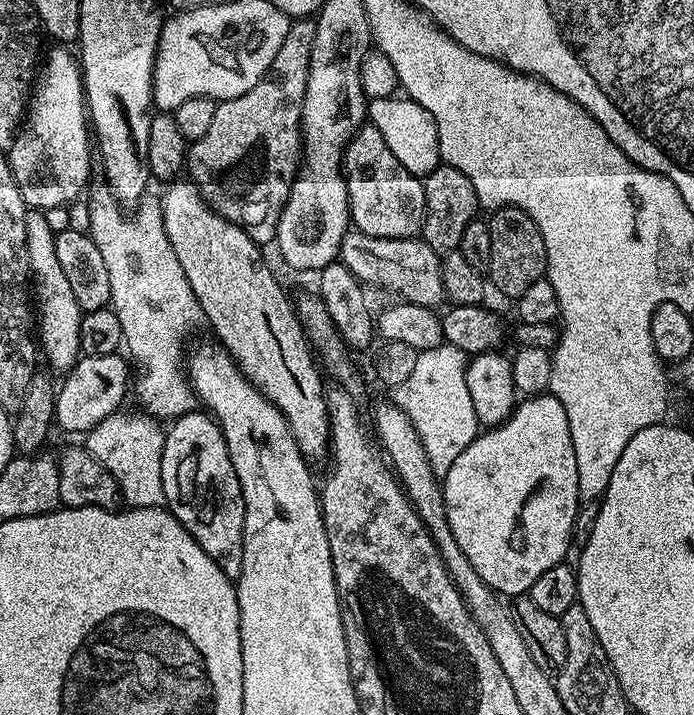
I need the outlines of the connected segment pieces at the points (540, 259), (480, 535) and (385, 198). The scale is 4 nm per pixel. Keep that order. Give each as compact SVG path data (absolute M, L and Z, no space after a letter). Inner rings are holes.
M514 206L495 209L489 217L490 262L486 269L489 285L509 300L520 297L531 283L541 280L547 273L545 240L537 224L522 210Z
M541 394L521 399L512 409L511 416L503 424L481 431L476 440L470 442L470 446L466 446L466 450L462 450L462 454L458 454L458 459L444 475L442 483L446 502L446 518L450 522L450 530L454 534L454 539L458 542L458 546L462 546L462 554L466 554L466 558L470 558L474 570L478 570L482 582L486 582L486 586L499 592L501 597L515 598L527 594L530 586L534 586L534 581L541 574L546 574L546 570L550 570L550 566L565 563L567 556L564 555L572 548L572 527L582 501L578 494L578 461L574 459L574 442L570 442L570 426L566 422L566 410L562 410L562 402L558 402L558 398L554 398L550 394Z
M371 122L352 133L344 147L342 161L344 181L348 191L348 215L357 232L376 236L378 239L410 239L424 231L424 181L410 174L386 146L382 134Z

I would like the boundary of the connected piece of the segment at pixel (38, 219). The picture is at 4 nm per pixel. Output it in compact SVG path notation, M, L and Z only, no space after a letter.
M29 210L26 214L26 250L28 251L28 270L30 288L34 293L34 312L38 317L38 344L48 355L48 360L60 371L67 373L81 355L80 351L80 317L82 315L78 302L74 302L74 294L62 274L62 266L58 266L58 258L54 254L54 228L48 225L43 211Z

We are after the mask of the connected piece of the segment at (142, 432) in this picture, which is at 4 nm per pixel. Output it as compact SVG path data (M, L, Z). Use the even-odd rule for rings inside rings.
M121 410L110 414L86 433L88 453L118 482L123 503L128 508L158 508L164 504L162 490L162 450L165 429L161 421L143 410Z

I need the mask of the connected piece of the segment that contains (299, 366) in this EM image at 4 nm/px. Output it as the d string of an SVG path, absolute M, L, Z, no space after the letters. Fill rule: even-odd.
M177 179L165 188L168 189L165 190L164 196L159 197L159 202L166 238L170 238L170 246L174 246L174 254L186 273L186 282L190 282L190 290L194 290L194 298L198 298L207 327L210 326L216 331L215 339L224 351L231 354L246 379L252 381L253 386L286 418L294 442L305 460L315 462L323 456L325 459L330 452L325 377L318 367L317 357L304 334L300 319L296 317L293 301L290 296L288 300L283 286L276 281L271 266L264 261L264 256L260 253L263 252L261 245L255 244L243 228L216 213L200 197L196 185L187 179Z

